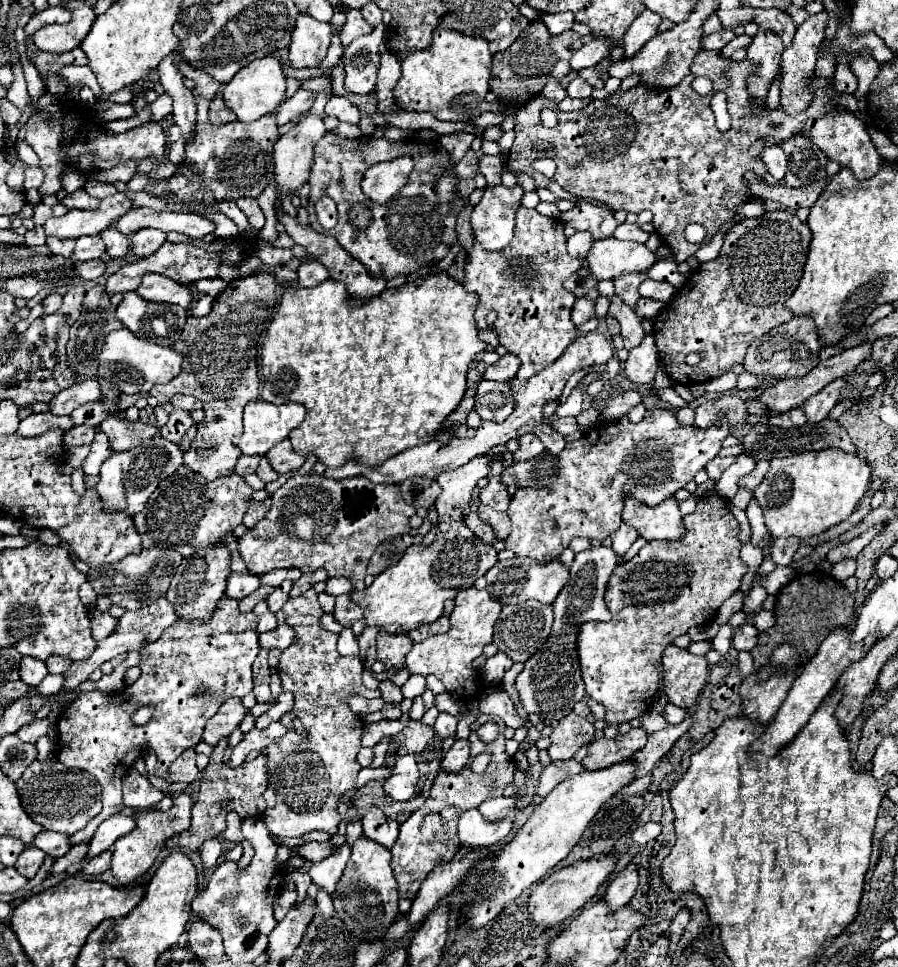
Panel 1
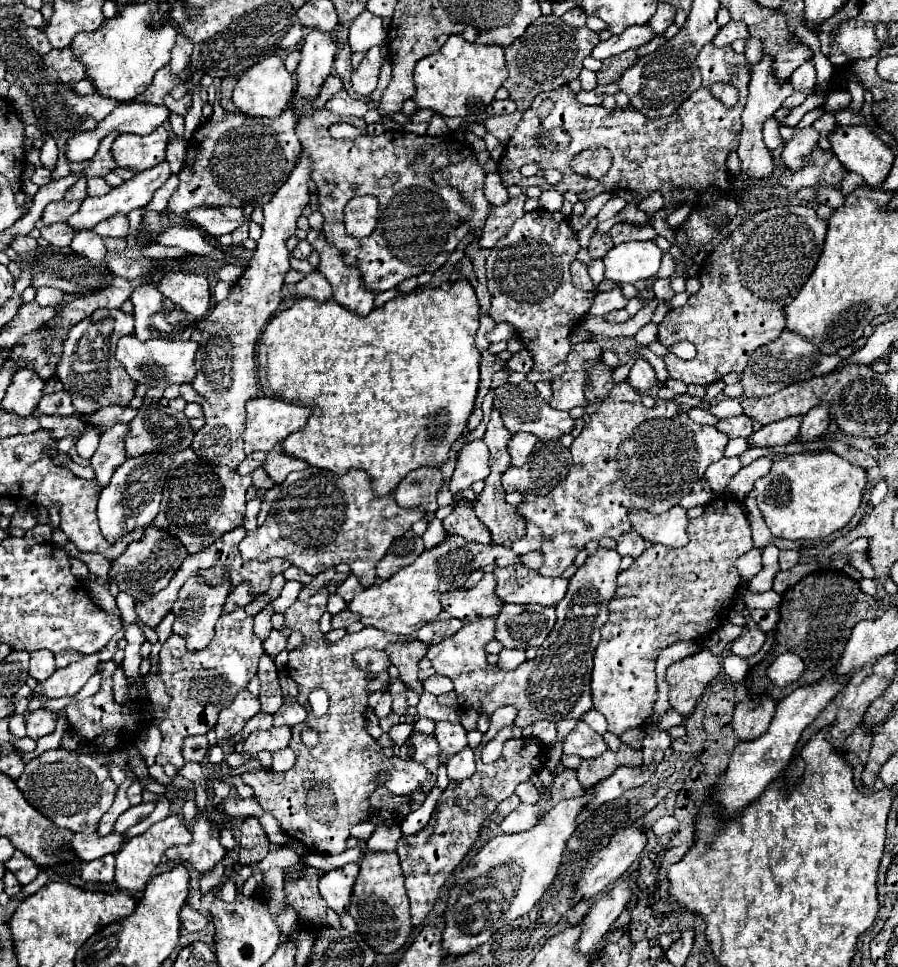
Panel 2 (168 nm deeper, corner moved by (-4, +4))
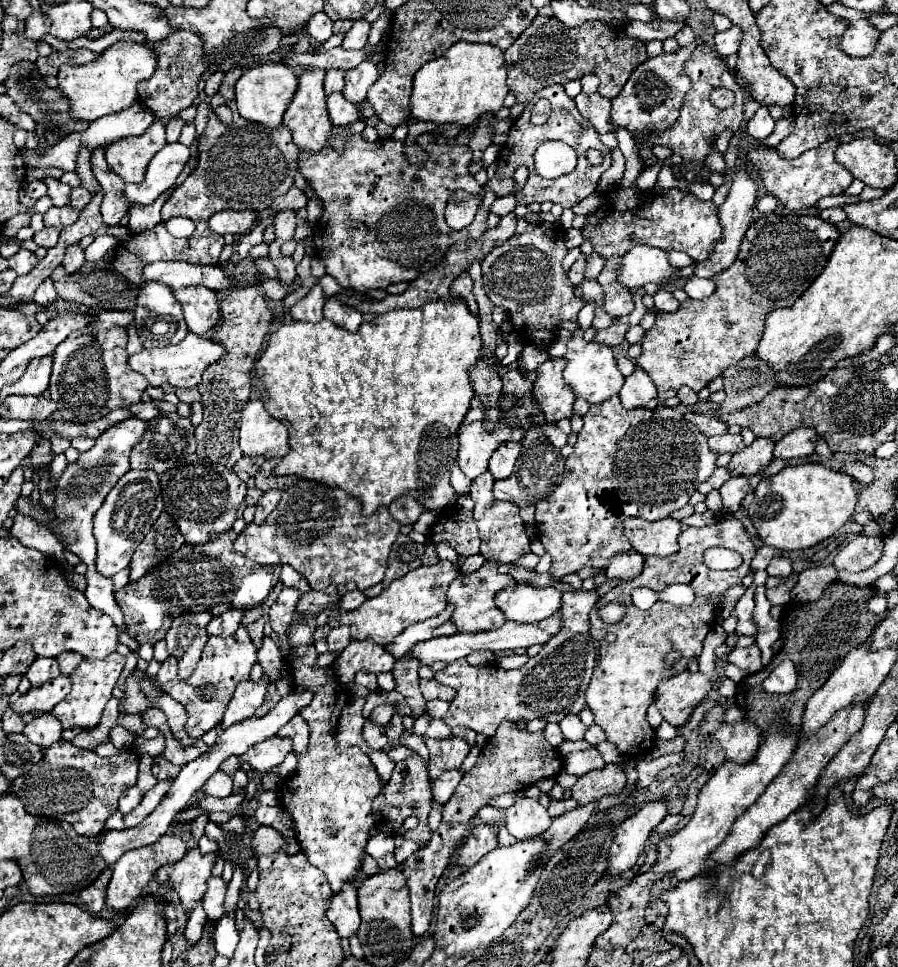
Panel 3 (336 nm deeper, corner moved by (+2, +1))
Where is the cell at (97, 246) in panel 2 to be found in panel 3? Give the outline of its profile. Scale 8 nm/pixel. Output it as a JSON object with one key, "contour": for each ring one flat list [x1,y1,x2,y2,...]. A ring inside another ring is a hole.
{"contour":[[70,245,66,249,66,255,64,255,62,265,64,265,64,271,76,273,84,265,84,249,80,245]]}

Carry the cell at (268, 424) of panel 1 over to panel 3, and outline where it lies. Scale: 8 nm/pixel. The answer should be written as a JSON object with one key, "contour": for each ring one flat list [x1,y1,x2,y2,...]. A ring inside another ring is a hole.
{"contour":[[248,401,240,419,240,447,244,455,284,457,290,451,288,431,282,421,274,419,262,401]]}

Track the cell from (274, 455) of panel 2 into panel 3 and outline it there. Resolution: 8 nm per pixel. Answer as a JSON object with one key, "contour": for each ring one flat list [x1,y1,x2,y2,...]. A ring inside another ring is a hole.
{"contour":[[266,459,266,461,264,461,264,465,260,467,260,471,258,471,256,477,254,477,258,489,262,489,262,491,286,489,286,487,290,487,292,483,298,481,294,475,288,475,288,477,276,477,276,475,272,475,272,469,274,469,278,463,280,463,280,459]]}

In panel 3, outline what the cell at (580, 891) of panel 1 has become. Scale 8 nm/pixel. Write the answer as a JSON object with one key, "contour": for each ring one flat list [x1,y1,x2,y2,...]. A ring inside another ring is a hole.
{"contour":[[658,799,646,803,638,813,634,813,616,829,616,839,612,843,608,859,610,875,620,875,636,865,636,859,648,835,662,823,666,815,668,815,668,805,664,799]]}

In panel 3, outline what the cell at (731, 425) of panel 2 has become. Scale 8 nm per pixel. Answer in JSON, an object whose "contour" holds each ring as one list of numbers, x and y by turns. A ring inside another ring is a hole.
{"contour":[[732,433,710,437,708,439,708,445,716,453,736,453,736,451,742,451,746,447,744,441,742,441,742,437,740,435,732,435]]}

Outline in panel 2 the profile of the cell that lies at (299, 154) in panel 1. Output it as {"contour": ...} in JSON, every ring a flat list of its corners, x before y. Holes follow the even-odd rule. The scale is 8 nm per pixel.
{"contour":[[306,150,300,152,294,170,282,188,272,196,272,200,262,208,264,212,264,232,258,240,258,248,254,250,252,262,244,270,244,274,234,282,226,300,218,302,208,310,204,320,198,320,192,330,192,340,200,344,196,364,196,378,192,380,192,388,204,396,204,418,206,424,196,432,190,448,198,458,214,464,228,466,236,470,236,466,246,458,244,454,244,430,246,430,246,400,258,394,256,386,256,362,254,348,262,328,278,310,282,300,282,284,284,274,290,270,288,264,288,248,286,240,296,232,296,220,306,208,308,196,308,180,312,174,312,158]]}

